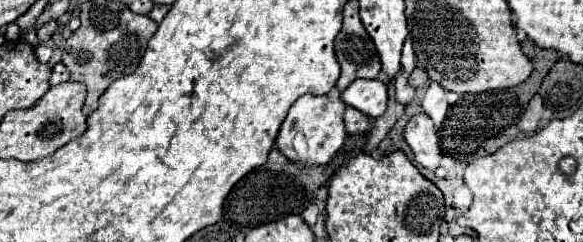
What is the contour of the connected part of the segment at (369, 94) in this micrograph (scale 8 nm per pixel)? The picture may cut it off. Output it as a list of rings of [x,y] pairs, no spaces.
[[[354,80],[342,94],[340,98],[366,114],[368,118],[378,118],[386,112],[386,102],[388,102],[388,92],[386,84],[382,80]]]

